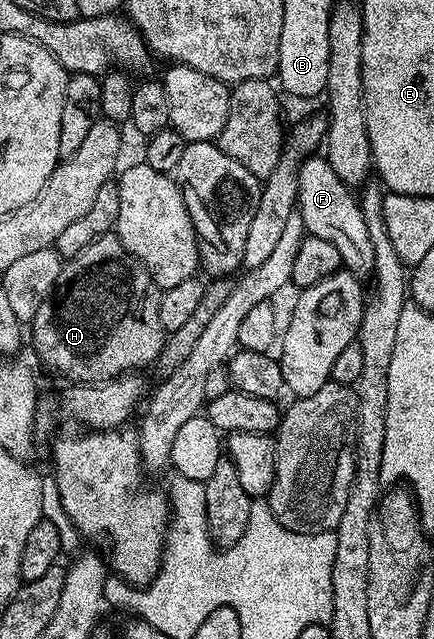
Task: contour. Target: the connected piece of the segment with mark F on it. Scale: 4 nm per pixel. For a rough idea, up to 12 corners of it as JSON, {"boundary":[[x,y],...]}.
{"boundary":[[325,156],[297,170],[297,216],[343,266],[373,274],[359,198]]}

